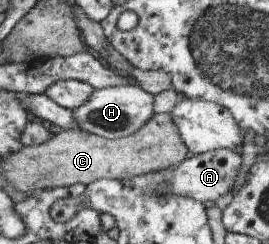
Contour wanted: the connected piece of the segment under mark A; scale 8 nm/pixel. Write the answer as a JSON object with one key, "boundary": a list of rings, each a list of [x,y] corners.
{"boundary":[[[231,149],[207,151],[180,162],[175,167],[175,170],[171,172],[168,184],[164,185],[161,190],[163,194],[171,193],[182,197],[189,197],[202,203],[215,202],[217,198],[225,196],[229,190],[232,190],[241,164],[243,164],[241,154]]]}

